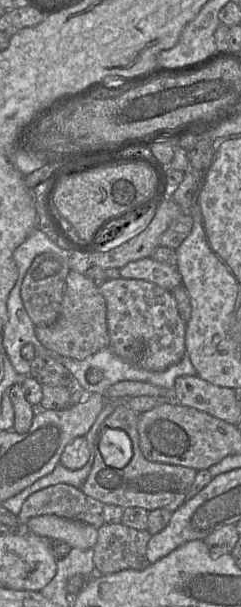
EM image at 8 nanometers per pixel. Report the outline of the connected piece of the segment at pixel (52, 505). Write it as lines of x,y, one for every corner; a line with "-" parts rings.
59,483
40,489
29,496
17,515
20,522
27,524
32,517
53,514
59,517
79,520
95,528
104,522
104,503
86,495
80,488

